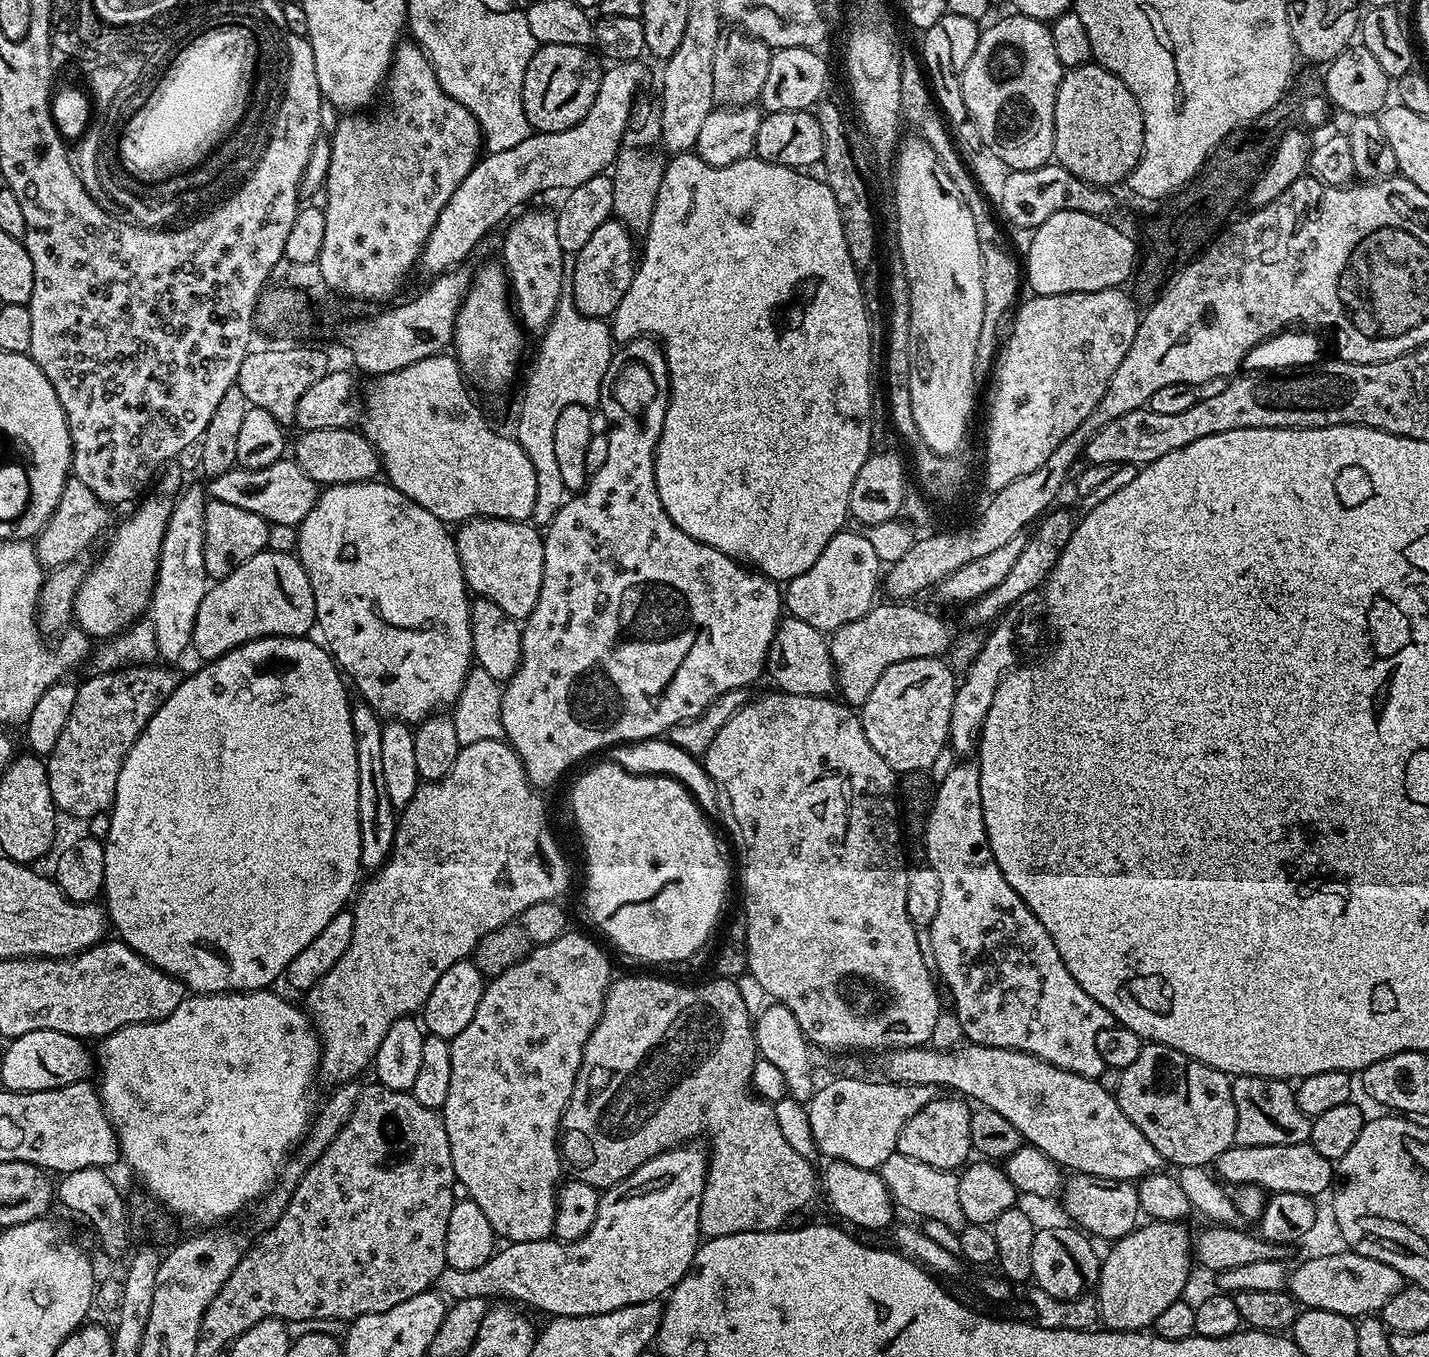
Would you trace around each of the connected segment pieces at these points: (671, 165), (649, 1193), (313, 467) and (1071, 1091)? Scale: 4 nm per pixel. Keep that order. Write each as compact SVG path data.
M695 151L673 155L667 161L664 177L661 185L658 186L657 202L653 208L649 228L642 240L644 248L642 244L642 255L639 257L636 273L632 275L630 290L622 294L622 302L610 317L613 341L627 342L641 338L655 338L662 345L664 357L668 363L668 409L662 426L662 434L656 443L656 457L654 458L654 478L658 486L658 498L662 498L662 506L666 514L670 514L674 526L690 534L690 538L706 546L714 546L714 550L726 554L730 559L745 566L751 566L763 576L769 576L777 582L787 582L798 578L798 574L806 574L806 570L810 570L810 566L818 562L818 554L826 550L826 542L830 542L830 538L834 538L834 534L845 527L844 519L847 521L850 516L848 510L850 486L854 478L858 478L858 470L862 470L862 462L866 462L874 451L874 445L872 445L872 324L868 321L870 313L864 304L864 291L860 289L860 273L856 271L854 262L850 258L850 250L846 246L846 234L838 202L827 182L823 179L815 180L814 177L808 175L812 174L755 158L739 160L730 166L710 166L702 162L702 158L696 155Z
M681 1146L666 1150L662 1154L650 1158L642 1166L638 1166L638 1170L634 1170L634 1174L630 1174L625 1180L614 1185L613 1188L607 1189L600 1197L600 1205L598 1206L598 1214L594 1218L594 1226L590 1226L590 1230L582 1238L567 1242L549 1238L547 1240L539 1240L538 1242L505 1243L503 1245L504 1249L501 1247L499 1250L493 1251L491 1258L478 1270L462 1270L459 1272L453 1268L444 1267L442 1274L438 1274L438 1278L436 1279L434 1285L435 1291L452 1302L470 1298L492 1298L492 1295L500 1296L496 1298L513 1296L514 1299L521 1300L521 1302L516 1302L519 1302L521 1305L529 1304L530 1307L537 1308L540 1312L545 1312L545 1317L548 1318L606 1314L607 1312L613 1312L631 1304L641 1304L647 1300L660 1300L665 1294L671 1292L672 1287L690 1270L690 1266L694 1262L694 1254L702 1243L702 1233L700 1231L700 1199L702 1198L702 1190L704 1189L706 1174L708 1173L708 1157L703 1147L692 1147L696 1146Z
M349 426L334 429L301 431L296 440L296 465L318 486L334 484L357 484L363 480L375 480L381 471L382 463L376 448L363 431Z
M965 1043L964 1048L953 1052L939 1052L933 1046L918 1048L898 1048L883 1053L884 1064L888 1067L887 1079L893 1084L929 1084L938 1090L953 1088L953 1093L975 1102L977 1105L998 1110L1002 1118L1014 1122L1018 1134L1024 1136L1031 1147L1042 1150L1061 1169L1071 1170L1082 1176L1101 1176L1107 1180L1138 1182L1151 1172L1161 1171L1166 1161L1150 1146L1146 1134L1122 1114L1115 1095L1100 1085L1099 1079L1079 1076L1070 1070L1062 1070L1053 1064L1039 1060L1025 1052L1015 1052L1009 1048L995 1048L981 1044Z

